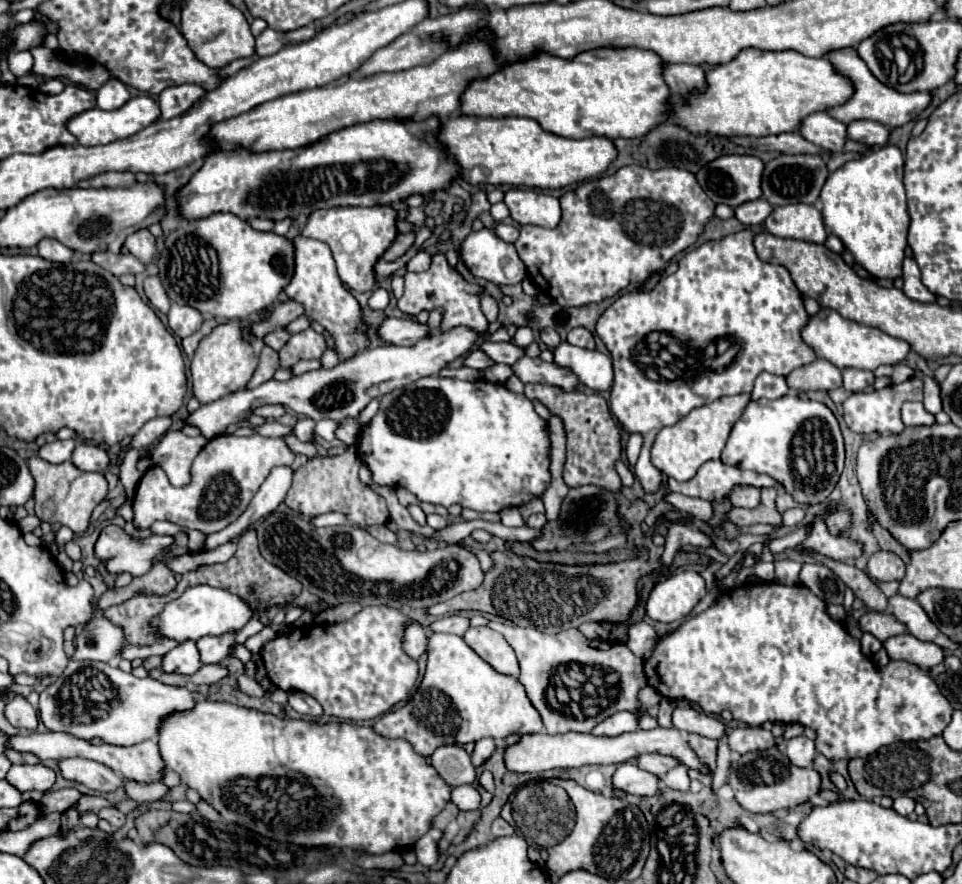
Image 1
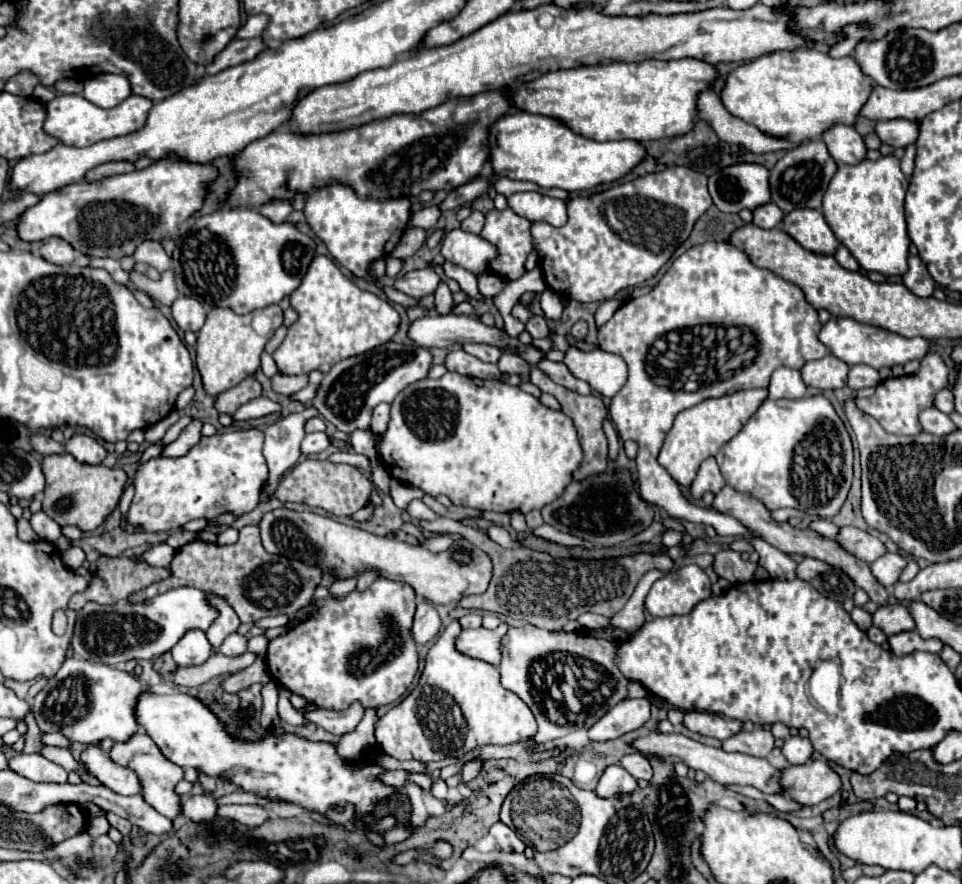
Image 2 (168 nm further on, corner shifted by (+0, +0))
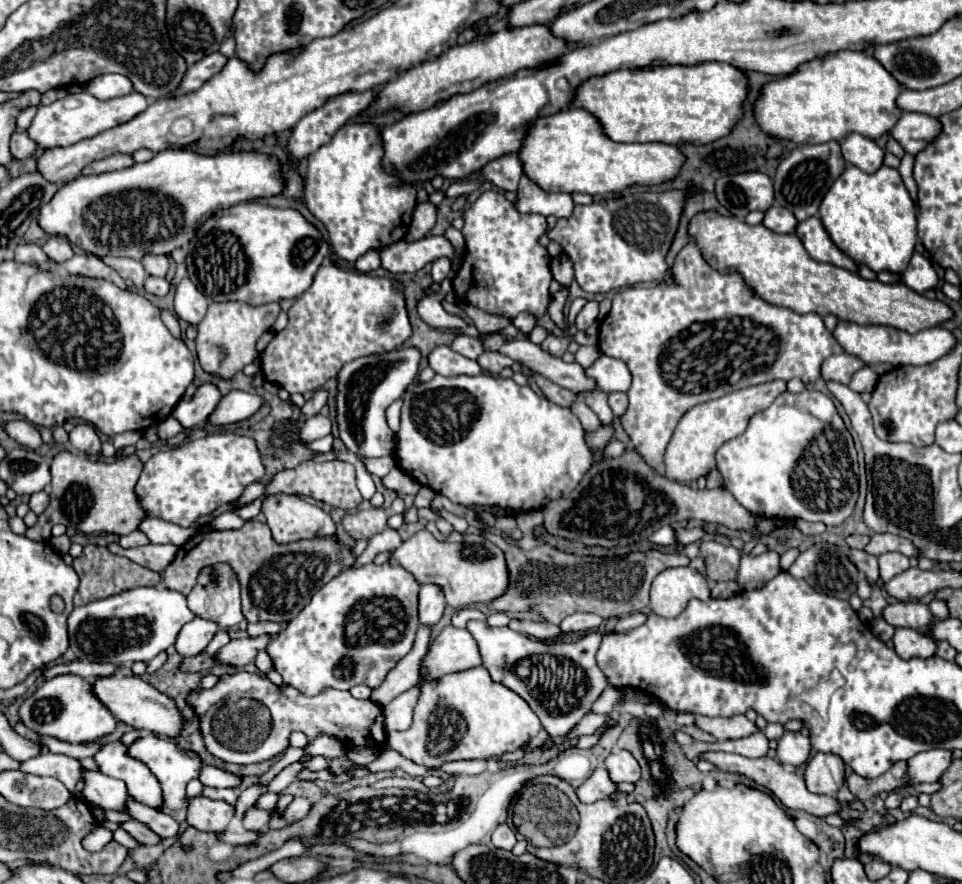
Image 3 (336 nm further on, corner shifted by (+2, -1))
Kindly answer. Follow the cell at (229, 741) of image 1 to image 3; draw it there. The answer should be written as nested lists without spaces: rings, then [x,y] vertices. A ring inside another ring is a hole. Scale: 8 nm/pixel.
[[[116,675],[98,677],[92,683],[92,693],[118,721],[124,721],[126,725],[130,725],[134,729],[150,729],[152,733],[166,735],[166,737],[176,737],[182,731],[184,721],[182,721],[174,701],[136,675],[132,675],[132,677],[116,677]]]

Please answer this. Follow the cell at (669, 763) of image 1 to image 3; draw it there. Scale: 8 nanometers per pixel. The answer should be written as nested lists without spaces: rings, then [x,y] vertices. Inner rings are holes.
[[[614,751],[604,759],[604,767],[608,769],[608,775],[614,783],[636,783],[640,779],[640,767],[636,759],[632,759],[632,753],[628,751]]]

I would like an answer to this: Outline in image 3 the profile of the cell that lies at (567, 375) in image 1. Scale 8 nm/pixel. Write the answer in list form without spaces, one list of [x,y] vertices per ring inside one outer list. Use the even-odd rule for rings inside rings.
[[[484,349],[484,353],[476,359],[478,361],[478,365],[486,371],[486,373],[500,373],[504,367],[512,367],[512,359],[510,357],[506,357],[506,355],[502,355],[502,353],[498,353],[498,351],[490,351],[490,349]]]

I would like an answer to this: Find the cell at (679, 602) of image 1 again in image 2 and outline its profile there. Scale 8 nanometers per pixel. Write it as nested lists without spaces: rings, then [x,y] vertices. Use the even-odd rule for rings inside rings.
[[[690,564],[656,580],[644,606],[652,616],[684,616],[706,598],[710,598],[710,580],[704,570]]]

